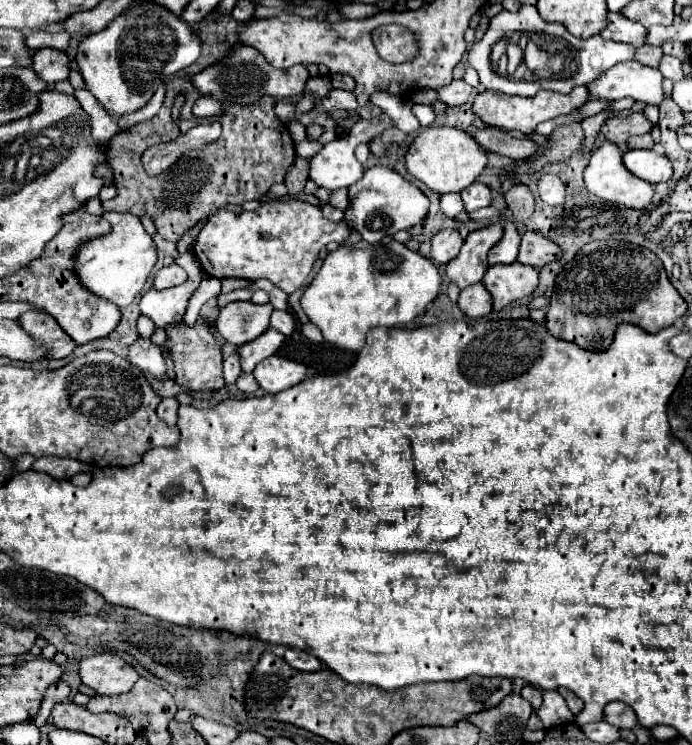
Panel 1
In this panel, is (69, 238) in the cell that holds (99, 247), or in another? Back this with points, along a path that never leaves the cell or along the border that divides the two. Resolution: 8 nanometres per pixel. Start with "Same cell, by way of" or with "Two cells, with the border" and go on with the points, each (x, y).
Two cells, with the border (104, 216), (110, 223), (108, 233), (88, 241), (83, 241), (83, 244), (79, 245), (79, 248), (76, 250), (74, 272), (78, 282)

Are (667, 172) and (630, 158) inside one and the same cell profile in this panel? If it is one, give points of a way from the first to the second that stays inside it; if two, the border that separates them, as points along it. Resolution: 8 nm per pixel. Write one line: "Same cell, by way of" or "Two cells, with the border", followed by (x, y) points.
Same cell, by way of (648, 165)

